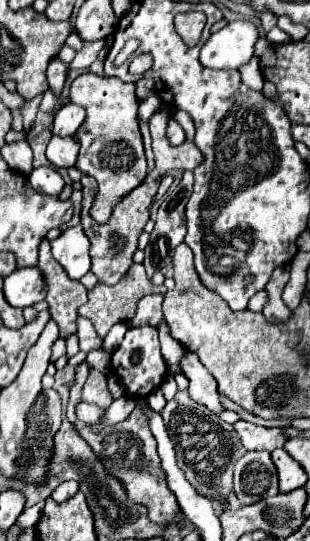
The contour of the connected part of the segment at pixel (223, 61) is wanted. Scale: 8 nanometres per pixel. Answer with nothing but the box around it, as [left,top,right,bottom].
[199,21,259,69]

